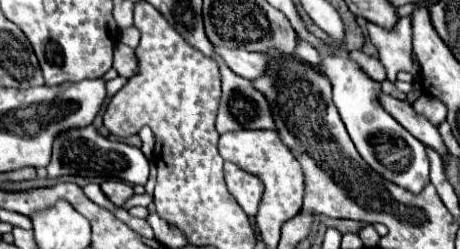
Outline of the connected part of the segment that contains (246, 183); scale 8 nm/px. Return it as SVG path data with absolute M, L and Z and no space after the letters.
M225 163L223 169L225 169L225 181L227 181L229 193L241 205L241 209L249 217L253 217L257 213L257 205L259 205L261 195L263 195L263 183L257 177L241 171L233 163Z

